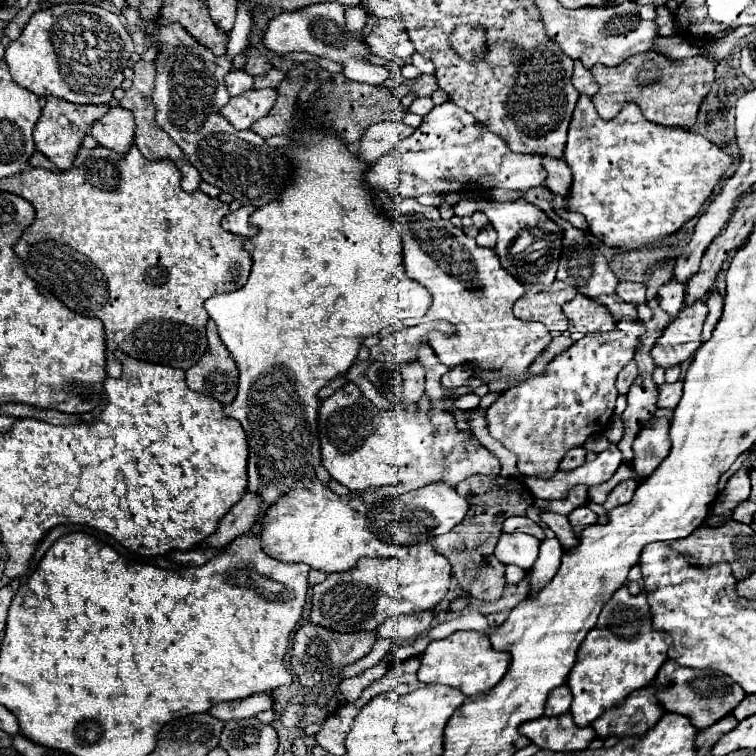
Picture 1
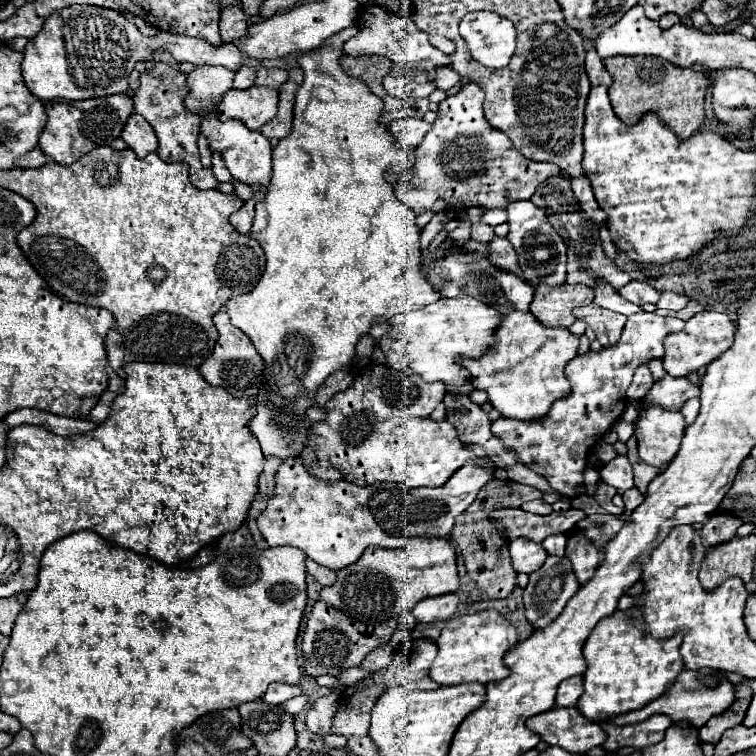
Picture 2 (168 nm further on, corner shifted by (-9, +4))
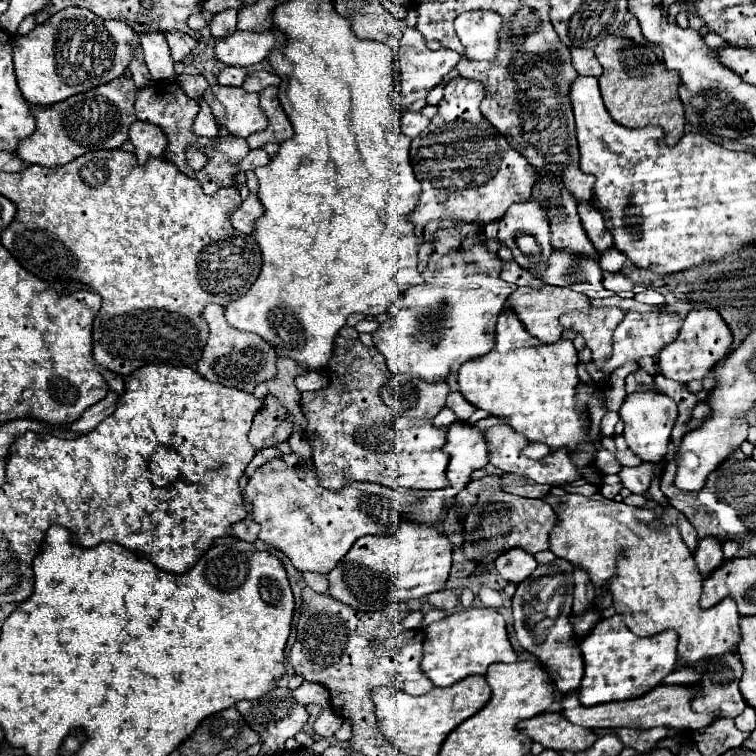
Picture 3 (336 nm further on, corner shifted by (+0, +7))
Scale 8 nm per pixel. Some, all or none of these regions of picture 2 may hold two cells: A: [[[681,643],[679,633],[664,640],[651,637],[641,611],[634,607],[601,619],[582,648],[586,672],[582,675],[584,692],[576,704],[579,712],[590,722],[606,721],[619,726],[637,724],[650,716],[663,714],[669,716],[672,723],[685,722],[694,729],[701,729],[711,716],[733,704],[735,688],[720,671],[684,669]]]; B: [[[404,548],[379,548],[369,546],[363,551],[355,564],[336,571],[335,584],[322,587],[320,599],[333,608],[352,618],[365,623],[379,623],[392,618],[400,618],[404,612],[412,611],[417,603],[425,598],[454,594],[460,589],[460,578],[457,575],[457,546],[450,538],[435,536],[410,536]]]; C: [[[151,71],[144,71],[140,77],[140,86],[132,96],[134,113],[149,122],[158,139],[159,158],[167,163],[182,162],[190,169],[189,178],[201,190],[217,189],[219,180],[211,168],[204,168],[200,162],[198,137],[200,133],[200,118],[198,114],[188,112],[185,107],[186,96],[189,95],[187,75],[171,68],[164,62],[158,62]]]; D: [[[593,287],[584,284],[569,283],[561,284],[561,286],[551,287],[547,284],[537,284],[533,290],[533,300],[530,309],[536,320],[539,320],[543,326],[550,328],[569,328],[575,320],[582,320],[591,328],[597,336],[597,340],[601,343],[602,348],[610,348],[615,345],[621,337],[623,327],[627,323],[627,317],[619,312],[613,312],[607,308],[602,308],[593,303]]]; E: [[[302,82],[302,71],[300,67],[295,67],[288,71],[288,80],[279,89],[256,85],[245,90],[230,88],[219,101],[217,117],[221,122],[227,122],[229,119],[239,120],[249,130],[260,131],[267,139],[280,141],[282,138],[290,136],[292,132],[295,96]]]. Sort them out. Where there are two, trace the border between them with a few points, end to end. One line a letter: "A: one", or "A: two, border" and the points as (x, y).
A: two, border (683, 668), (670, 687), (656, 698), (638, 709), (611, 716), (606, 721)
B: one
C: one
D: two, border (592, 303), (576, 306), (571, 311), (576, 319)
E: two, border (278, 89), (276, 111), (260, 130)

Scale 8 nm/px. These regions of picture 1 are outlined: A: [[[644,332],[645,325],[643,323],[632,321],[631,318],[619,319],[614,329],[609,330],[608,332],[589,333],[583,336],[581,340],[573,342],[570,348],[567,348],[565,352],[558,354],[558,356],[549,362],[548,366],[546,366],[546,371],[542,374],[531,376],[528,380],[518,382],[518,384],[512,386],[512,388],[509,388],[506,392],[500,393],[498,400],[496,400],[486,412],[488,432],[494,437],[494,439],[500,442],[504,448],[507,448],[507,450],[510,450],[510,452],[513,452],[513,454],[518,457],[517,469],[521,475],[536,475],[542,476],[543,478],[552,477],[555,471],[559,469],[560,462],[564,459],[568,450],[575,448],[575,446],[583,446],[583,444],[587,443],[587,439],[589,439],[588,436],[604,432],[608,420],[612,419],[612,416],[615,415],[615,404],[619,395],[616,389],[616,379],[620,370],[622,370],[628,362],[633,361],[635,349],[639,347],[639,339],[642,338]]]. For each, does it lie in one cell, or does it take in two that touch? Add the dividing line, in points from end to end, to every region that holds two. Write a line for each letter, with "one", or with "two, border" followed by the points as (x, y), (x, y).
A: one

